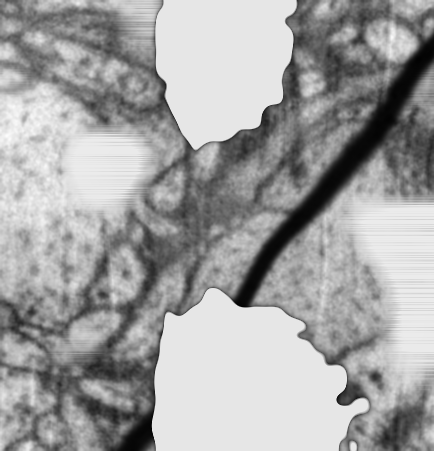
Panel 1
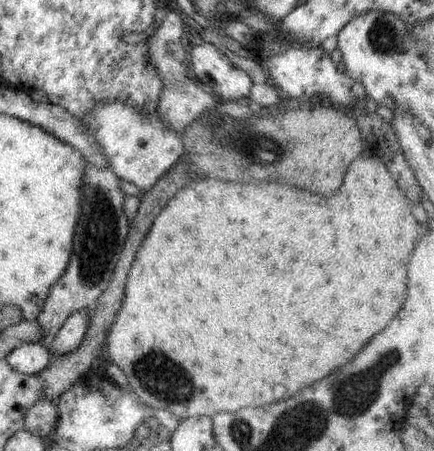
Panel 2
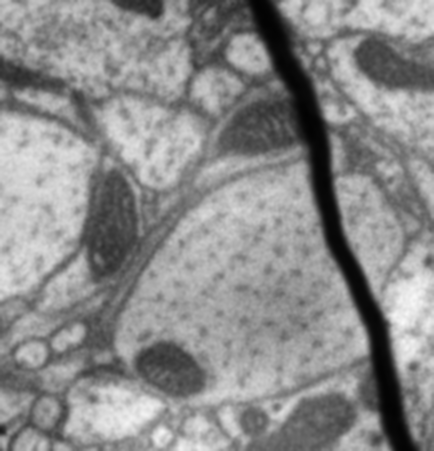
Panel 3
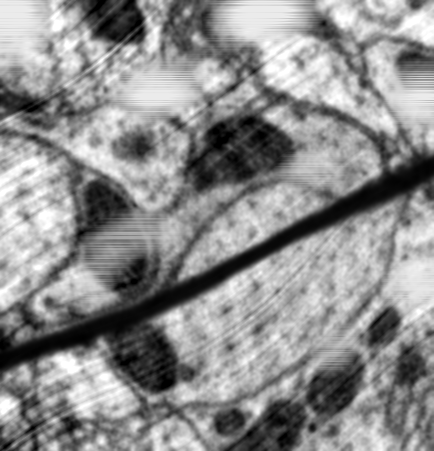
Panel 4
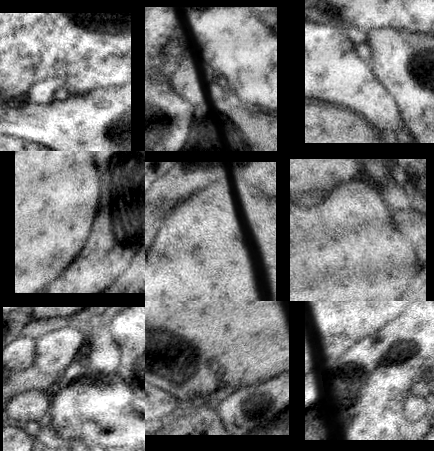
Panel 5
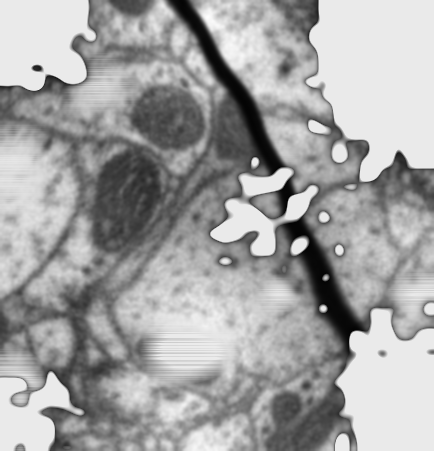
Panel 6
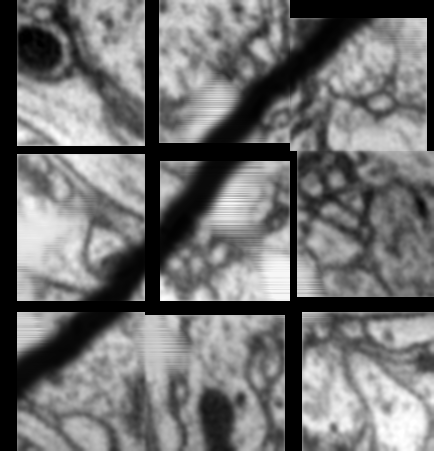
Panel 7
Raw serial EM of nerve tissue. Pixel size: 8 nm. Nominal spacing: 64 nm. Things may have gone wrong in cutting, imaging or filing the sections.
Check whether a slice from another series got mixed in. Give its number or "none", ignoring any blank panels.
7

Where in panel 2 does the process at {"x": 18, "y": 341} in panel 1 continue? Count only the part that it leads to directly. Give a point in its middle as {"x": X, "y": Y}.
{"x": 30, "y": 359}

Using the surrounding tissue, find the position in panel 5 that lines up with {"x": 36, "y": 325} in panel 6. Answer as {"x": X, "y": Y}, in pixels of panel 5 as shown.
{"x": 41, "y": 334}

